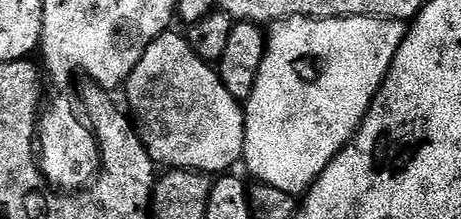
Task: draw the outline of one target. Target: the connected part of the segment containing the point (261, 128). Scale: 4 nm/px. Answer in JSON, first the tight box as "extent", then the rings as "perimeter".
{"extent":[243,18,406,195],"perimeter":[[[285,18],[272,23],[267,30],[257,79],[243,106],[243,166],[254,174],[252,177],[263,184],[271,184],[271,188],[280,188],[282,192],[304,195],[334,156],[353,141],[373,97],[385,83],[395,52],[405,39],[406,29],[406,23],[382,18]]]}

